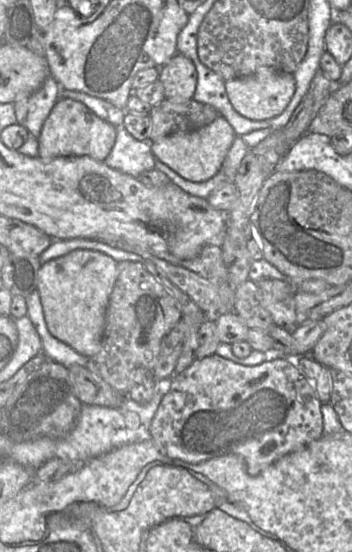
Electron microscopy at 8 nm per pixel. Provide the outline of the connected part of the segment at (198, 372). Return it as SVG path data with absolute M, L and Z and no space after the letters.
M216 353L202 358L196 358L180 374L174 375L170 389L160 402L160 405L150 424L150 438L166 456L173 459L180 459L191 464L200 463L227 454L239 455L245 461L247 473L250 476L256 476L280 458L301 449L324 435L323 417L321 411L323 403L319 399L312 384L299 370L294 358L295 357L279 355L278 357L274 357L271 360L266 360L257 365L238 364L232 360L221 357Z

